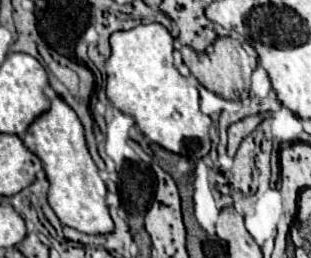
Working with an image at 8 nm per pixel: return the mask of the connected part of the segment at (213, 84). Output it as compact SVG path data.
M218 37L216 43L214 43L212 55L208 55L208 53L196 53L190 47L182 47L180 53L182 53L182 59L184 59L186 67L190 69L190 73L206 89L210 89L212 93L216 93L216 95L220 95L224 99L240 99L244 95L244 91L250 89L250 77L248 77L248 73L252 71L250 67L254 65L254 57L250 57L246 53L246 49L242 47L242 43L236 49L236 41L232 37Z

